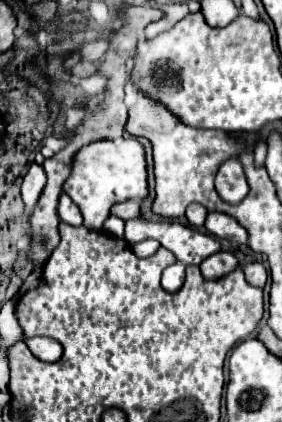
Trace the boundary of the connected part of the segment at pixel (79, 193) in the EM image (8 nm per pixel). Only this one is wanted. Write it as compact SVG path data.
M124 135L120 139L102 139L80 147L72 159L72 173L64 181L64 191L82 211L84 227L100 229L102 223L110 217L110 209L116 203L148 197L144 145L136 137Z

